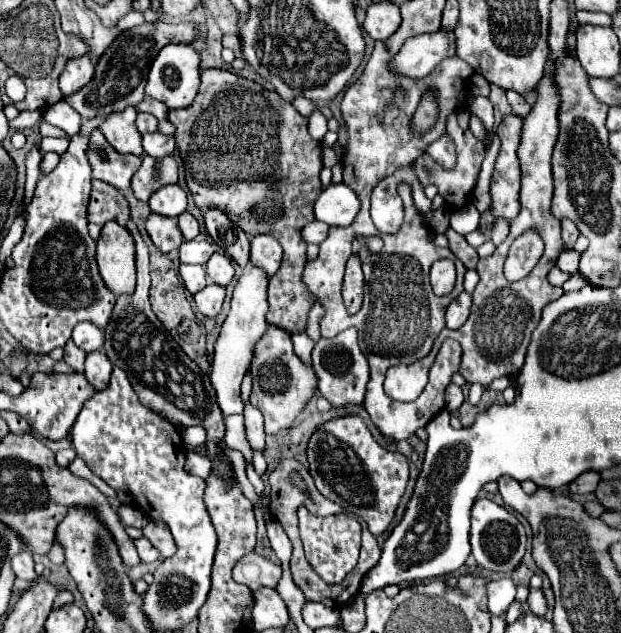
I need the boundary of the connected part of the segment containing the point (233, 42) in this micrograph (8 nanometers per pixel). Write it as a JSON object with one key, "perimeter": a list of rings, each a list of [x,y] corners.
{"perimeter":[[[224,35],[222,38],[222,45],[223,47],[227,47],[233,50],[236,58],[244,58],[243,52],[241,51],[241,44],[237,36]]]}

